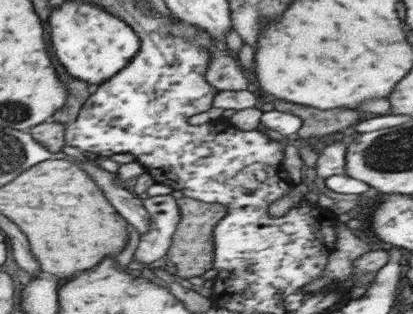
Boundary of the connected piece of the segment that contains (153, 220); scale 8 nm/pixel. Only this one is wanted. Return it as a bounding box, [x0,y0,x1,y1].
[134,194,181,267]

